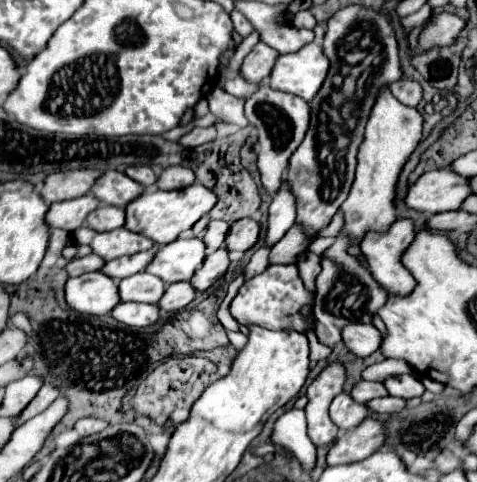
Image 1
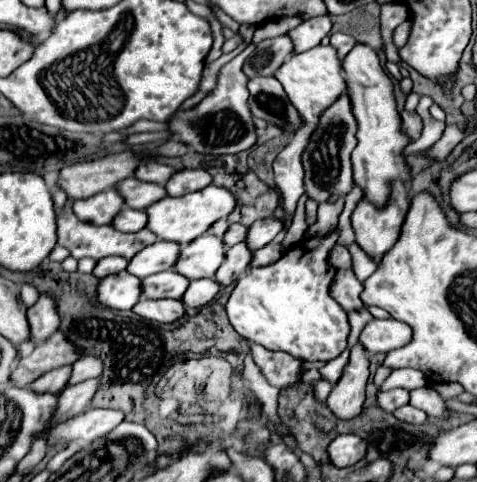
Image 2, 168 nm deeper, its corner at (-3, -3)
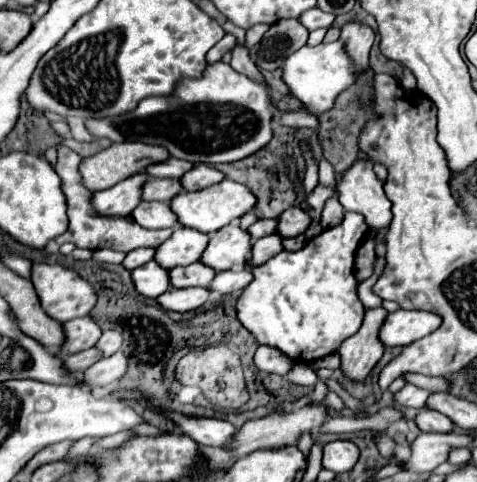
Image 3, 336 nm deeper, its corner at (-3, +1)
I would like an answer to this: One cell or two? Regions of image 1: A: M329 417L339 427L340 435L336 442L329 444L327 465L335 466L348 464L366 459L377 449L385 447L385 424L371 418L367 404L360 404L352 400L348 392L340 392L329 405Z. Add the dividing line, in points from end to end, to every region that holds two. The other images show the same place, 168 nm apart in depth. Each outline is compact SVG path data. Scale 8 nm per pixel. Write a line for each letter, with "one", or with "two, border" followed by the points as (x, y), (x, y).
A: two, border (369, 415), (355, 426), (340, 433)

